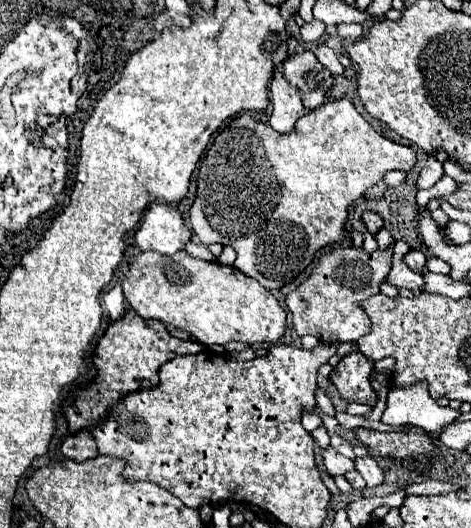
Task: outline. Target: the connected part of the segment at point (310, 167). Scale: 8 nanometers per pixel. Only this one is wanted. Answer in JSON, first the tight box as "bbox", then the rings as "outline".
{"bbox":[190,100,416,290],"outline":[[[334,100],[334,102],[324,104],[322,108],[316,108],[316,110],[308,112],[306,116],[302,116],[298,120],[294,132],[290,132],[290,134],[278,134],[268,124],[254,120],[250,114],[240,114],[238,118],[230,120],[226,124],[226,128],[216,136],[212,148],[206,154],[206,160],[200,166],[200,172],[198,172],[198,196],[196,196],[196,200],[194,200],[192,208],[190,208],[190,224],[192,224],[194,234],[202,240],[202,244],[210,246],[210,244],[218,242],[218,244],[224,244],[224,246],[232,246],[236,250],[236,254],[238,254],[238,258],[236,258],[236,268],[238,270],[242,270],[246,276],[256,278],[266,290],[280,290],[282,286],[286,286],[286,282],[294,280],[298,274],[302,274],[312,264],[314,254],[320,248],[344,240],[344,234],[346,234],[344,224],[348,220],[348,208],[350,208],[352,202],[356,202],[366,192],[368,186],[374,186],[376,182],[380,182],[388,170],[404,170],[404,172],[408,172],[414,166],[416,166],[416,150],[410,148],[410,146],[392,142],[392,140],[384,138],[382,134],[378,134],[366,122],[366,118],[356,110],[356,106],[350,100]]]}

